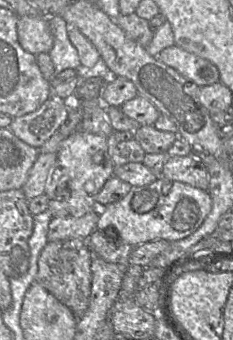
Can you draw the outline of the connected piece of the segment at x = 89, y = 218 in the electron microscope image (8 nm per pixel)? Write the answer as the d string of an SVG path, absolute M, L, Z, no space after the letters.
M99 208L90 210L81 216L53 217L49 222L47 240L58 241L70 238L86 240L97 230Z

